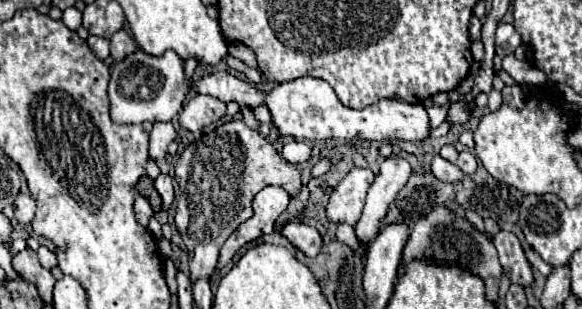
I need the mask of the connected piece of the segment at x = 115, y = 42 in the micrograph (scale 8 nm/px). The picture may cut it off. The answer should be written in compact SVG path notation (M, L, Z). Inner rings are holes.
M116 31L112 37L110 37L110 55L116 59L116 61L122 61L126 55L134 53L138 49L136 41L124 31Z

